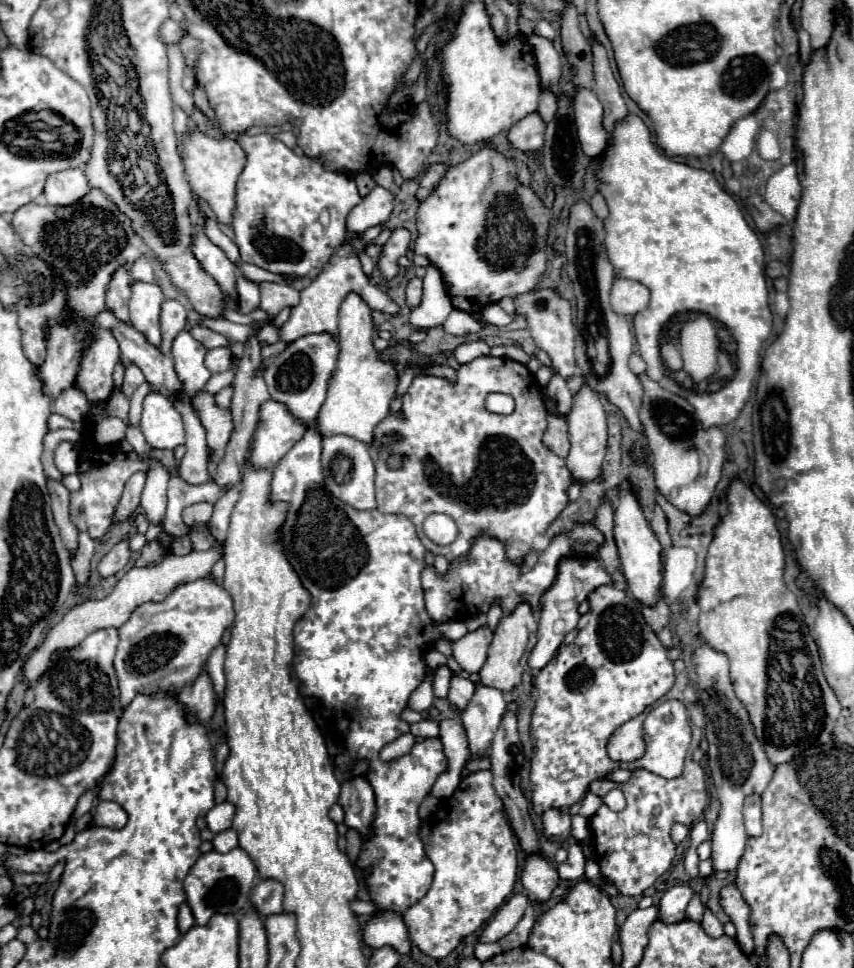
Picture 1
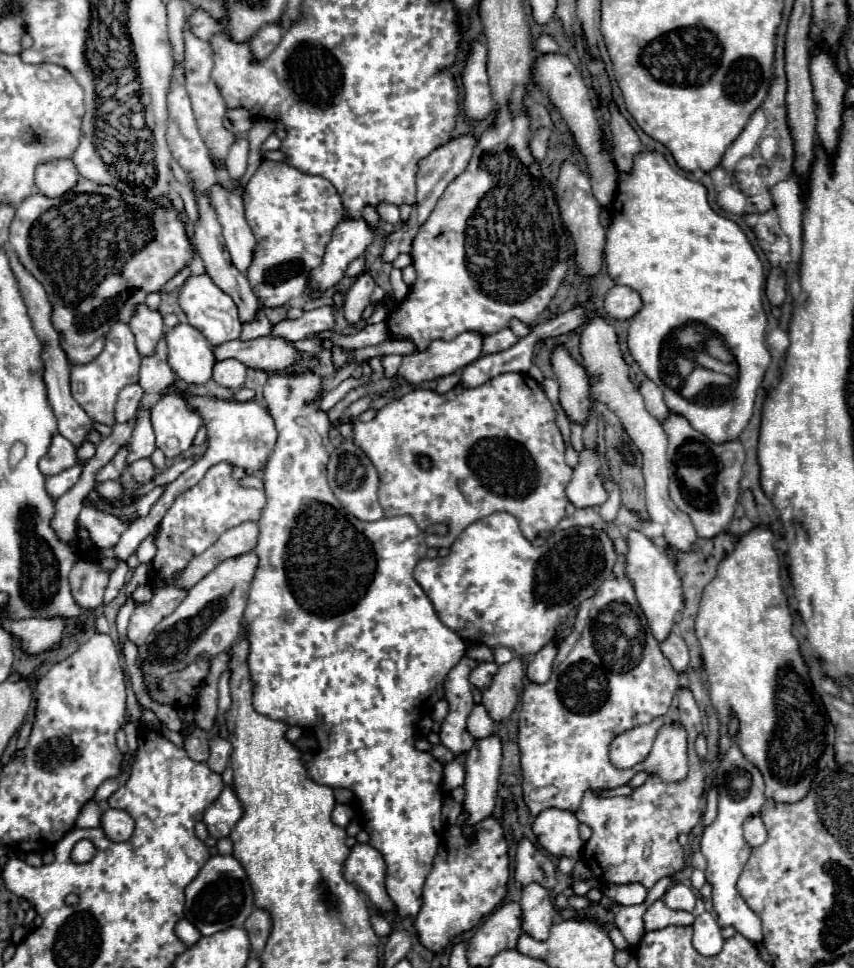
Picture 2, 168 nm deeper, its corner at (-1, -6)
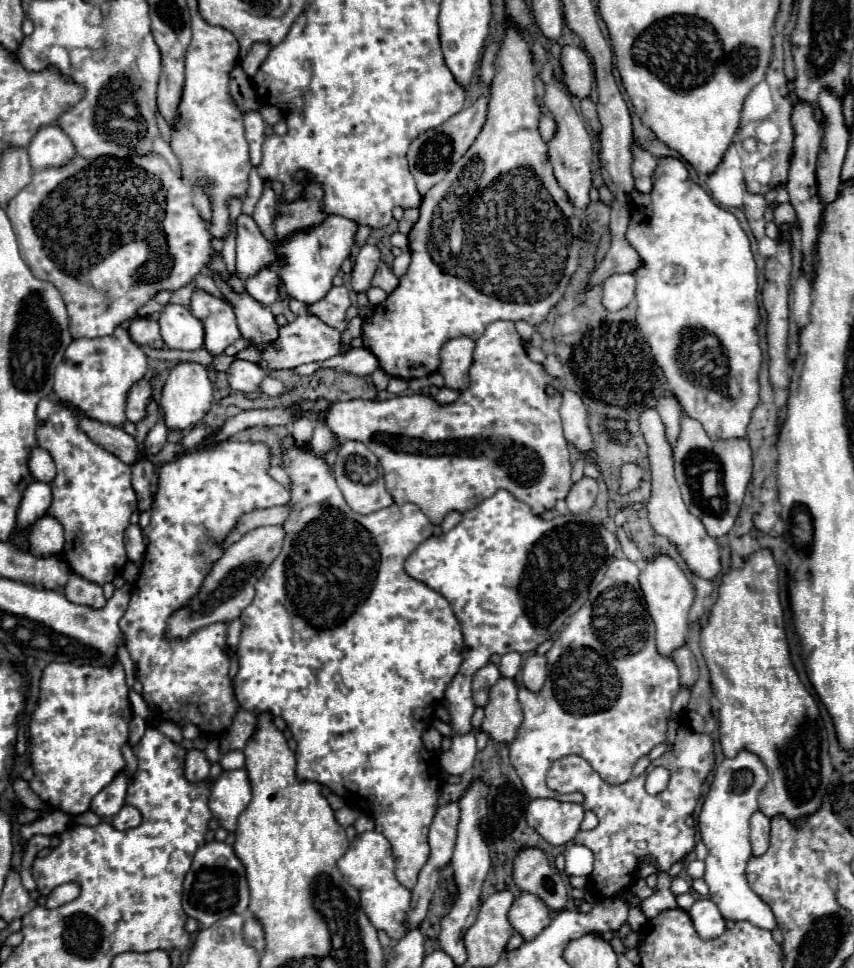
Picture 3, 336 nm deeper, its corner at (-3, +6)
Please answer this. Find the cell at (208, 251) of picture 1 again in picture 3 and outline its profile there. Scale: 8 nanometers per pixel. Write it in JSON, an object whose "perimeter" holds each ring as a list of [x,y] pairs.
{"perimeter":[[[196,289],[192,295],[190,309],[204,325],[204,349],[210,355],[222,355],[228,345],[240,339],[236,315],[232,307],[220,297]]]}

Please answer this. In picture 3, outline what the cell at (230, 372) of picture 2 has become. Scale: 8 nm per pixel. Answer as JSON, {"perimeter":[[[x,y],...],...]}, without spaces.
{"perimeter":[[[234,361],[230,369],[226,371],[228,383],[234,391],[242,393],[256,393],[260,389],[260,383],[268,377],[268,371],[262,367],[250,363],[250,361]]]}

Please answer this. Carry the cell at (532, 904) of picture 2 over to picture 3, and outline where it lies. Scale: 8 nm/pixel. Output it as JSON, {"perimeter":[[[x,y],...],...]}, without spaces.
{"perimeter":[[[522,893],[510,907],[508,921],[512,923],[514,931],[522,935],[524,941],[532,941],[540,931],[544,931],[550,923],[548,907],[534,895]]]}

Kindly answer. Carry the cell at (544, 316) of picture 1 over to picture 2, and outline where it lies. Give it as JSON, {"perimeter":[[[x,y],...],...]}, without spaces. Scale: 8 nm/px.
{"perimeter":[[[554,345],[550,353],[552,371],[560,383],[560,405],[570,421],[584,423],[588,417],[588,379],[584,367],[566,351],[566,345]]]}

